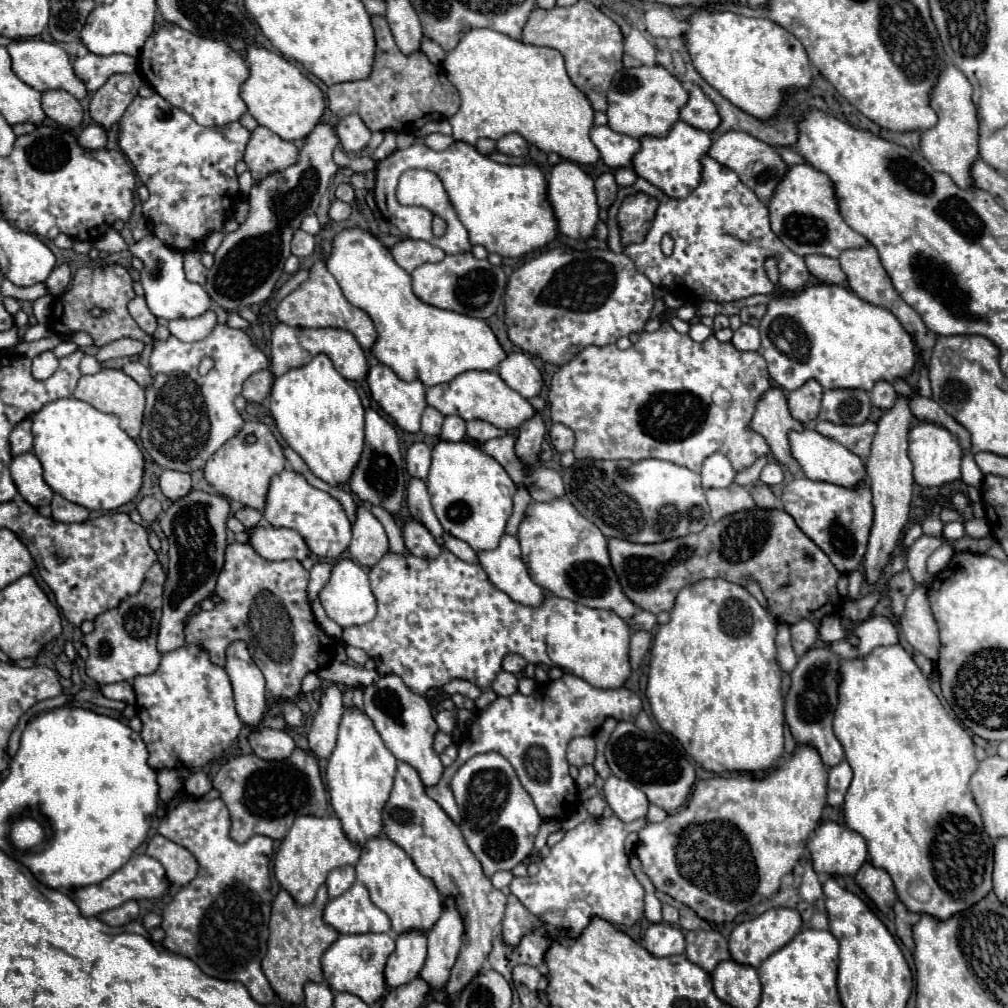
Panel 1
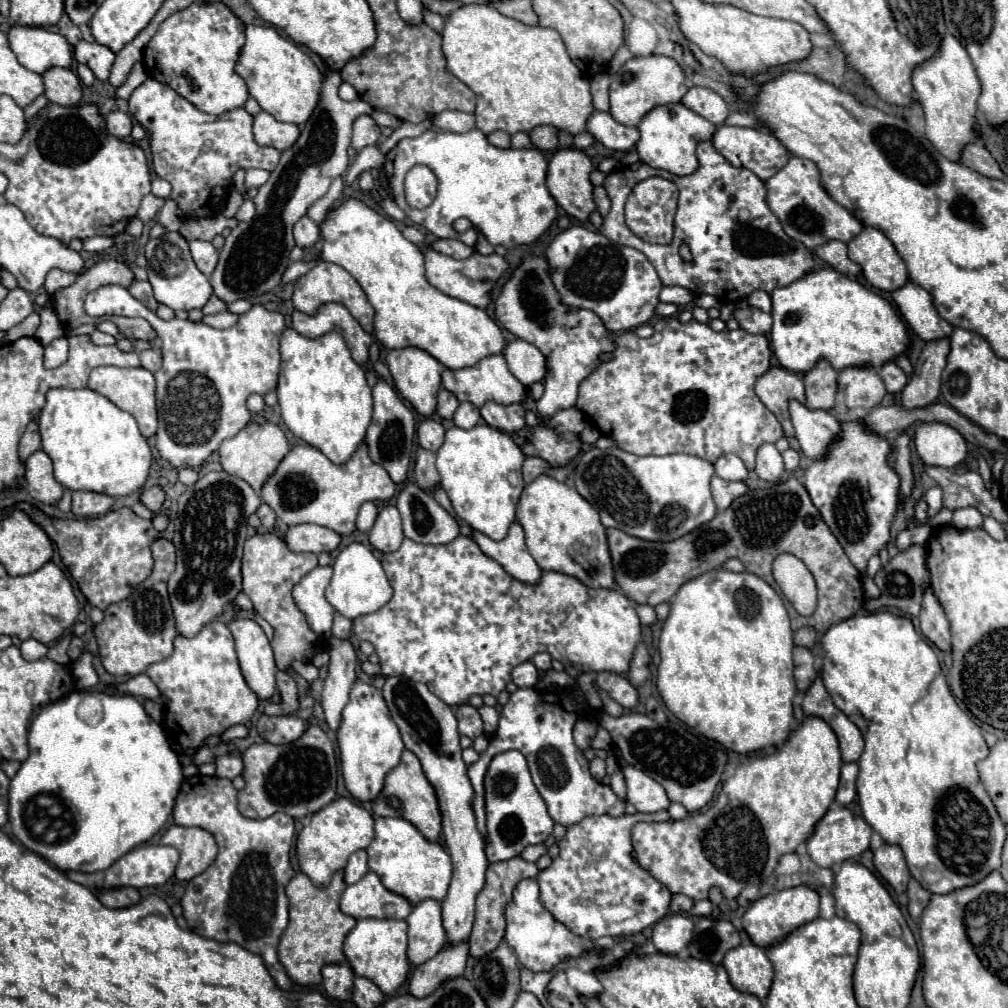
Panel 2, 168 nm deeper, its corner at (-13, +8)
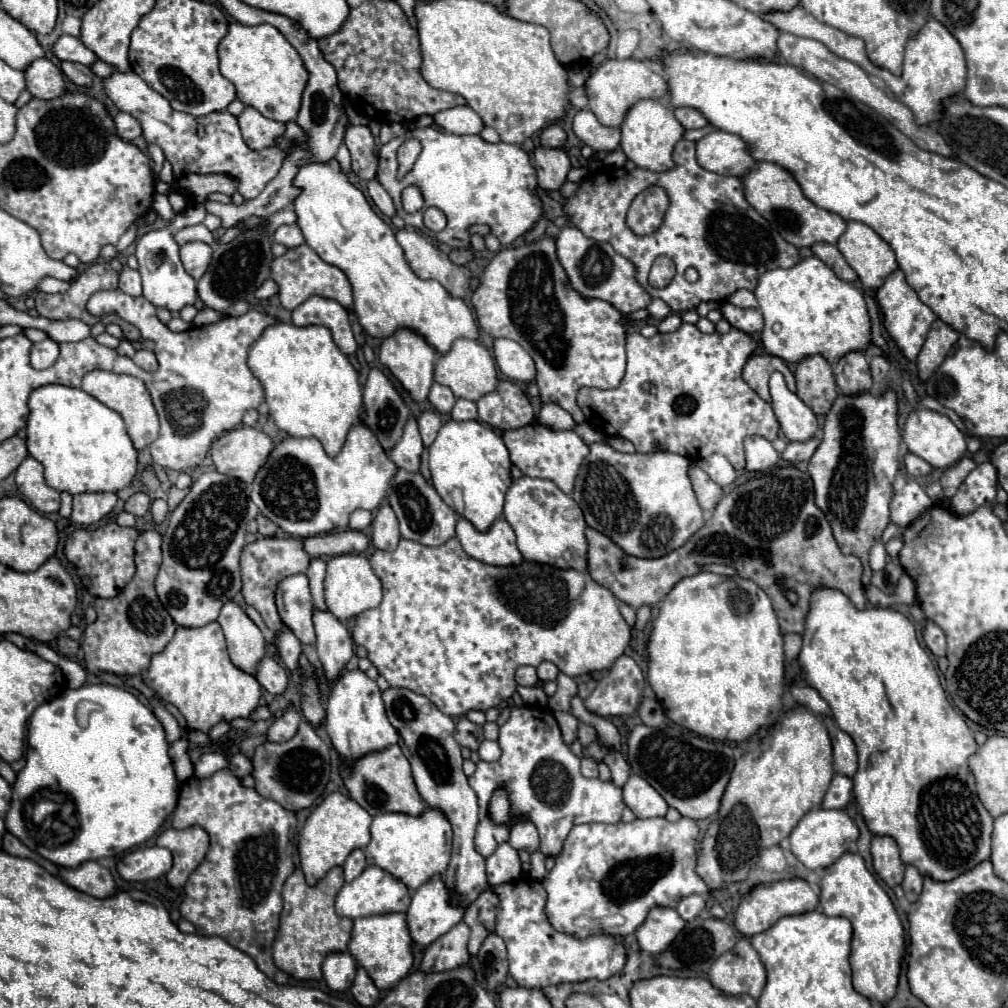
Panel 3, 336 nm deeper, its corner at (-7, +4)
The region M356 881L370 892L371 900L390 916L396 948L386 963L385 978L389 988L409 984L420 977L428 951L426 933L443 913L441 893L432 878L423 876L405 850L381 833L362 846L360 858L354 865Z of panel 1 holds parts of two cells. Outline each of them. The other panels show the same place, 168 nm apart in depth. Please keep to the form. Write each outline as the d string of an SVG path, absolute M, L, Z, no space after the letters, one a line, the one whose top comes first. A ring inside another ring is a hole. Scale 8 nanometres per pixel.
M381 833L365 842L354 867L356 881L367 888L374 904L390 916L393 934L402 934L412 929L427 933L443 913L443 898L432 878L423 876L405 850L385 834Z
M412 929L395 935L396 948L386 963L385 978L389 988L409 984L420 977L428 951L428 939L422 930Z

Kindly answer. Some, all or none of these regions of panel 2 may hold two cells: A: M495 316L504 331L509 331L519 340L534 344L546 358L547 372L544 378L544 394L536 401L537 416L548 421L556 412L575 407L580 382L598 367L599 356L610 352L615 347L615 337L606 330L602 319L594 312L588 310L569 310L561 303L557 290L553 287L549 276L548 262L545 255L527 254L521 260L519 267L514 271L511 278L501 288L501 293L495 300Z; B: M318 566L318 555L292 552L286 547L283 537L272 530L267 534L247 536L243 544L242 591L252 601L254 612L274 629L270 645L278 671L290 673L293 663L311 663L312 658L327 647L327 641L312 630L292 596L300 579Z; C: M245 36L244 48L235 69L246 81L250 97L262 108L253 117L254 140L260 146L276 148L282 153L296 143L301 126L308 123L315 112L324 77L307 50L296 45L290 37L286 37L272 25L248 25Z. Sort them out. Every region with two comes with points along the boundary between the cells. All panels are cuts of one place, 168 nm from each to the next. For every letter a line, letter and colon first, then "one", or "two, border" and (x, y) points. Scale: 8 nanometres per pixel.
A: one
B: one
C: two, border (262, 111), (267, 111), (275, 119), (295, 123), (300, 127)

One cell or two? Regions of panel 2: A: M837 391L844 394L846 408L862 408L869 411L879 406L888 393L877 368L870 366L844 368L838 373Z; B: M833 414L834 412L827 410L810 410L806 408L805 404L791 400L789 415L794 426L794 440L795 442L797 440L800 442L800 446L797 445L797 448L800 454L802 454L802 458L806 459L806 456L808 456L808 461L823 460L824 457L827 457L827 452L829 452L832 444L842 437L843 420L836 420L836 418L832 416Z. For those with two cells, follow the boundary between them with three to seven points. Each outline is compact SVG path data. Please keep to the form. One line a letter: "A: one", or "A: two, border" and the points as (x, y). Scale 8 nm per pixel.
A: one
B: one

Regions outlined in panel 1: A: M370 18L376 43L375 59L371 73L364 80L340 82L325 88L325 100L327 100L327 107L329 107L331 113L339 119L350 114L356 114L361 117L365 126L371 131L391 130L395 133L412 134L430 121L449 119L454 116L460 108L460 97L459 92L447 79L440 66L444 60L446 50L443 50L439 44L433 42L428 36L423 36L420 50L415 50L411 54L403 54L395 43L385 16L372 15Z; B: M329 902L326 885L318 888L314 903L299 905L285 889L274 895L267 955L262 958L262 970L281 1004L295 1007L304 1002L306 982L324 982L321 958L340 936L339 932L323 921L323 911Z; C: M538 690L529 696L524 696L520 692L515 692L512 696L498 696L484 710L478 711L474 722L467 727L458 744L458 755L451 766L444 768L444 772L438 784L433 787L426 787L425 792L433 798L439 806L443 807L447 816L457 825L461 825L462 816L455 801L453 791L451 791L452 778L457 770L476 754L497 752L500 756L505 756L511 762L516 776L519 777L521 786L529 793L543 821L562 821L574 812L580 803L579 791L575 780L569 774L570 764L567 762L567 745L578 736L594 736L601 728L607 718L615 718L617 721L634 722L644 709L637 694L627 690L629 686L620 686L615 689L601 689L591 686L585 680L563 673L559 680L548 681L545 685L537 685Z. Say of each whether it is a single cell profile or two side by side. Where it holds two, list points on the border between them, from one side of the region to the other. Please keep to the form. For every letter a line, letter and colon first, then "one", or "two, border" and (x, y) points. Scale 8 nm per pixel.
A: two, border (420, 48), (432, 63), (439, 66)
B: one
C: one

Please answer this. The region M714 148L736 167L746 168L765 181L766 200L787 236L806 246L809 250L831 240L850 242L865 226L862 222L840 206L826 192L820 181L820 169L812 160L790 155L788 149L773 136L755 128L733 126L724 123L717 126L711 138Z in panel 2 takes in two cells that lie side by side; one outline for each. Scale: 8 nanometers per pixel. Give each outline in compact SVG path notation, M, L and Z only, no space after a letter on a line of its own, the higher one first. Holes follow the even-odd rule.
M724 123L717 126L716 133L711 138L714 148L736 167L746 168L754 172L762 181L776 175L784 165L788 164L791 155L788 149L773 136L773 133L762 133L755 128L733 126Z
M791 155L788 164L766 180L765 185L768 207L777 216L786 235L804 244L809 250L831 240L850 242L865 228L851 212L832 200L820 181L820 169L812 160Z

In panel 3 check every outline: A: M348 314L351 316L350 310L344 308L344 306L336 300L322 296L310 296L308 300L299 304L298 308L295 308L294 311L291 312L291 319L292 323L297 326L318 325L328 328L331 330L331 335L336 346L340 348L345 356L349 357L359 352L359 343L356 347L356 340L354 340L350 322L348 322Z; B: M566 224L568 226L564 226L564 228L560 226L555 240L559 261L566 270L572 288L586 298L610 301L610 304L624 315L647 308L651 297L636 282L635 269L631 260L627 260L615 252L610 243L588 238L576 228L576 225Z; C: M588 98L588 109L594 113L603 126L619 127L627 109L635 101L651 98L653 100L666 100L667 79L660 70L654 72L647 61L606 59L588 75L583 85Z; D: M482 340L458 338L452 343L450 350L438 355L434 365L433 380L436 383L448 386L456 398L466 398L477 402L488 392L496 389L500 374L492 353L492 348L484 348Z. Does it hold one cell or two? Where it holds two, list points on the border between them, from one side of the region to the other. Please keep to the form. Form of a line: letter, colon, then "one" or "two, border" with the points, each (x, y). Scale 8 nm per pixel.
A: one
B: one
C: one
D: one

